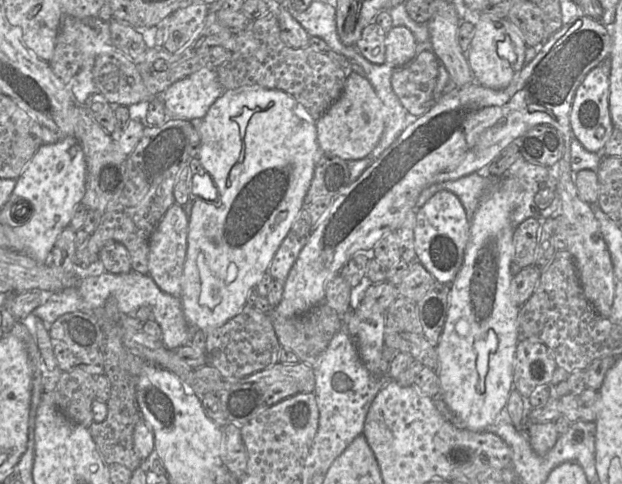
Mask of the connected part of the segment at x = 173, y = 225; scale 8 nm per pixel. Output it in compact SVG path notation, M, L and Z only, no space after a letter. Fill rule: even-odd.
M173 204L168 208L149 239L148 274L165 293L181 298L183 268L187 253L189 218L183 206Z

